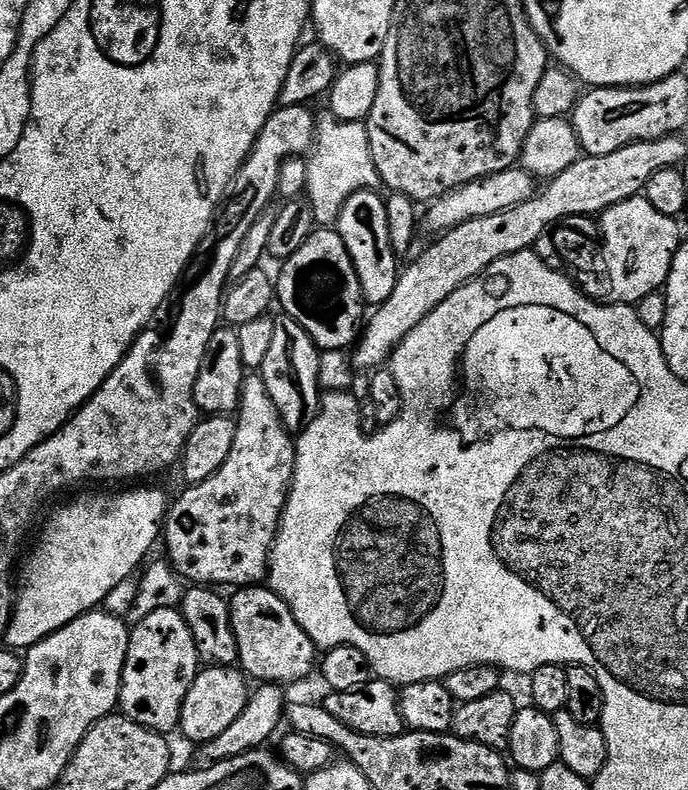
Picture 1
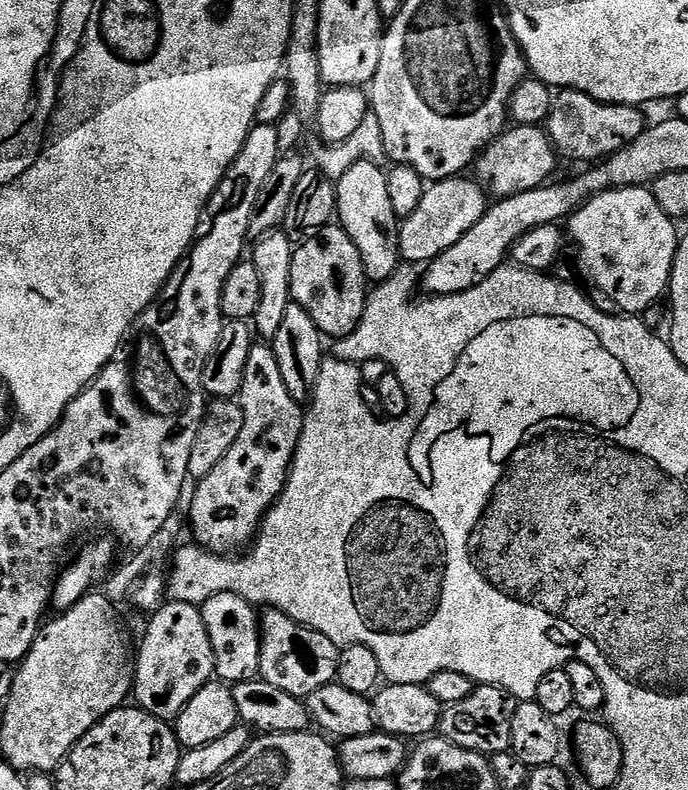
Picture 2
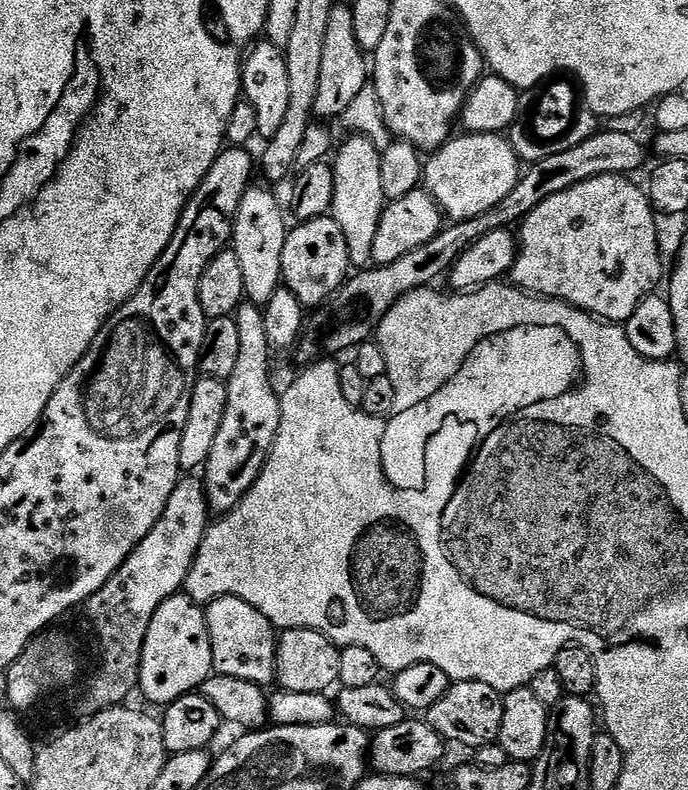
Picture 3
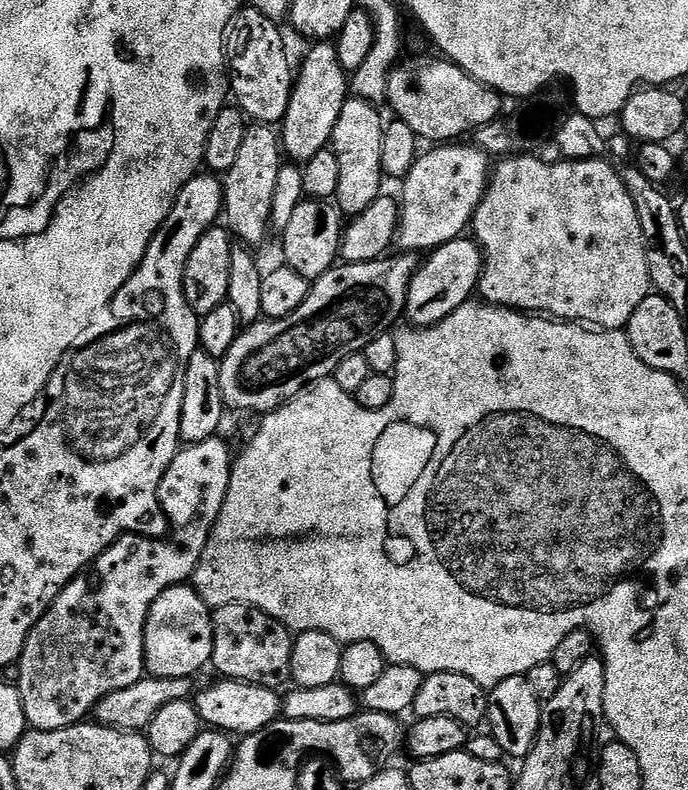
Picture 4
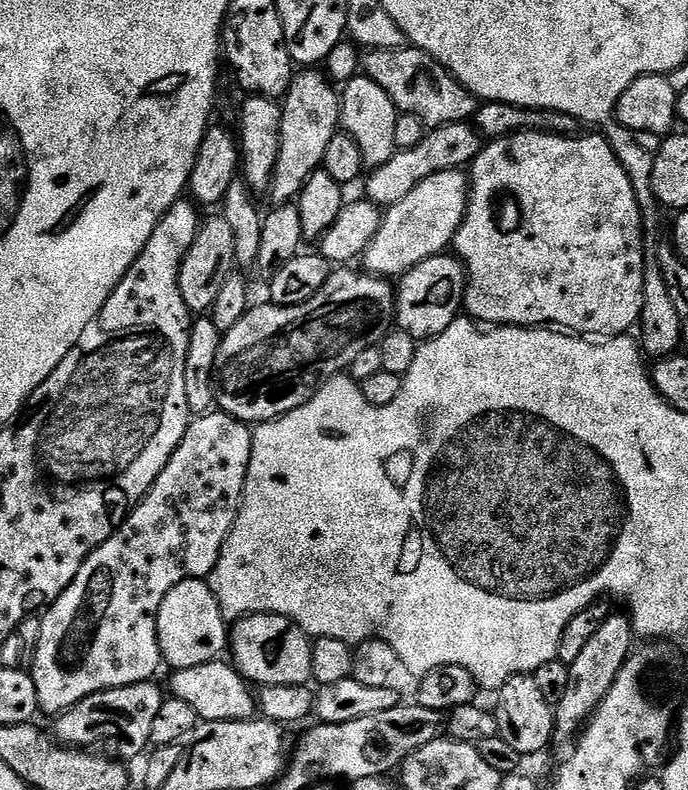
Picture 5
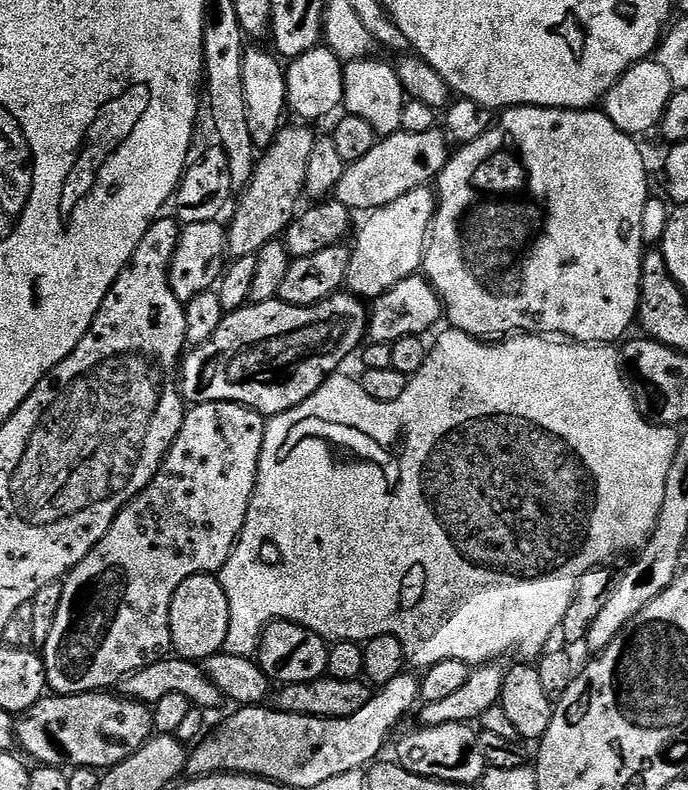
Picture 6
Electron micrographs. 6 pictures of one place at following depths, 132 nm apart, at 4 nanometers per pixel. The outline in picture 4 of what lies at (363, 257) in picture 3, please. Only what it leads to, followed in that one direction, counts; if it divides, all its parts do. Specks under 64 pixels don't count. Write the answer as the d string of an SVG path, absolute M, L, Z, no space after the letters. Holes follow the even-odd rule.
M350 98L342 108L338 126L334 126L331 151L336 153L340 167L340 181L334 200L345 217L360 216L382 194L380 180L384 174L385 121L380 121L381 109L359 98Z

